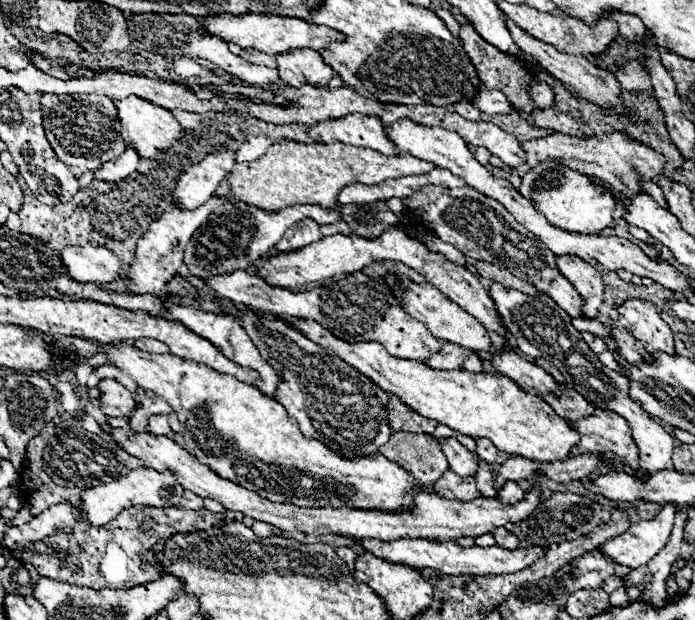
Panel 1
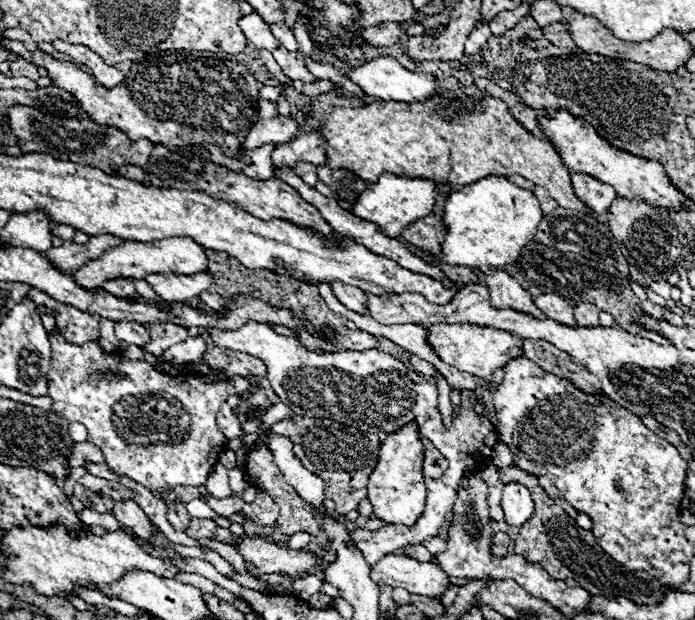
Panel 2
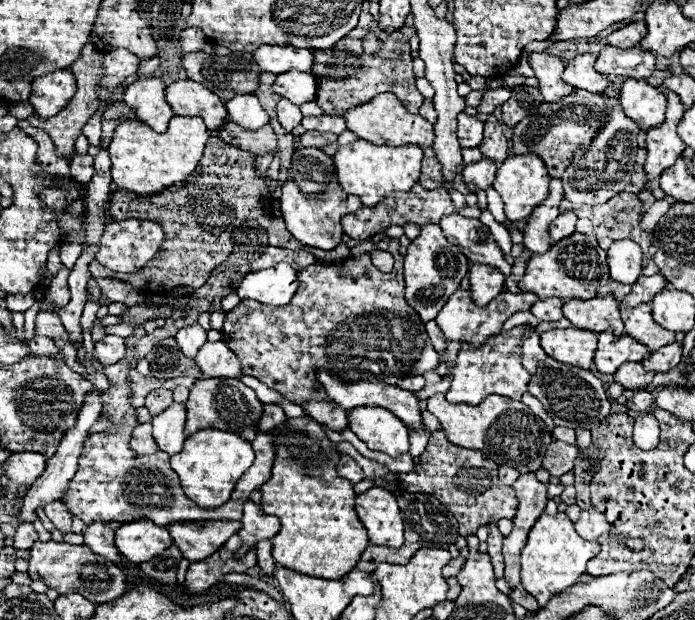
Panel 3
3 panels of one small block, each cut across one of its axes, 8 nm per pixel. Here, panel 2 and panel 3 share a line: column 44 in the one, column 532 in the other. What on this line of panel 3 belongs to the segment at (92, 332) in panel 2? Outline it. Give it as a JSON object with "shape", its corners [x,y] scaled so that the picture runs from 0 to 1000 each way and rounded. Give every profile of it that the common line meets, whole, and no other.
{"shape":[[[656,468],[653,477],[647,477],[647,484],[639,490],[636,503],[627,510],[627,523],[633,526],[633,532],[639,535],[642,548],[653,548],[653,552],[673,552],[685,561],[691,561],[699,545],[705,542],[717,542],[722,535],[725,519],[751,500],[763,500],[771,490],[771,477],[763,471],[745,471],[745,474],[734,474],[734,471],[722,471],[711,487],[705,487],[702,494],[685,494],[676,471],[673,468]]]}

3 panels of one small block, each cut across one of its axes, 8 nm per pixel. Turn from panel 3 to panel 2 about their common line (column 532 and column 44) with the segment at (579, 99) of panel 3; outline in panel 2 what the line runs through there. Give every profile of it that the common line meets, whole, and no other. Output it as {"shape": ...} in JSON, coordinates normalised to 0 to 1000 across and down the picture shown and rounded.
{"shape":[[[20,168],[12,177],[14,190],[14,210],[26,223],[26,239],[29,245],[58,245],[58,248],[72,248],[81,258],[101,258],[106,265],[129,268],[129,271],[144,271],[153,281],[164,281],[170,268],[190,265],[190,268],[207,268],[213,261],[213,252],[219,245],[219,229],[216,226],[184,226],[178,213],[161,203],[144,203],[135,200],[132,194],[112,194],[112,190],[86,190],[86,187],[72,187],[58,181],[55,174],[46,171],[32,171]]]}

